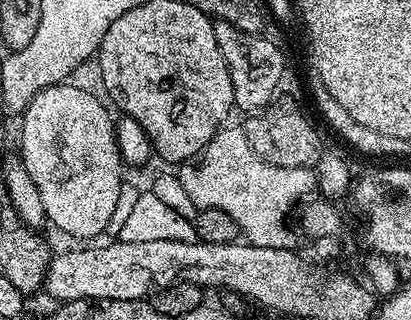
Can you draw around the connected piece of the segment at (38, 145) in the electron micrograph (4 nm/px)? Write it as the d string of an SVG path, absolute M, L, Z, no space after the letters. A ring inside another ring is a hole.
M62 84L48 86L40 90L20 115L21 151L19 157L24 162L39 196L43 196L45 217L54 222L65 234L73 238L97 240L109 226L113 217L116 219L117 205L121 202L121 168L123 161L119 144L116 142L115 118L109 115L110 107L100 102L89 90L80 90L77 86Z

